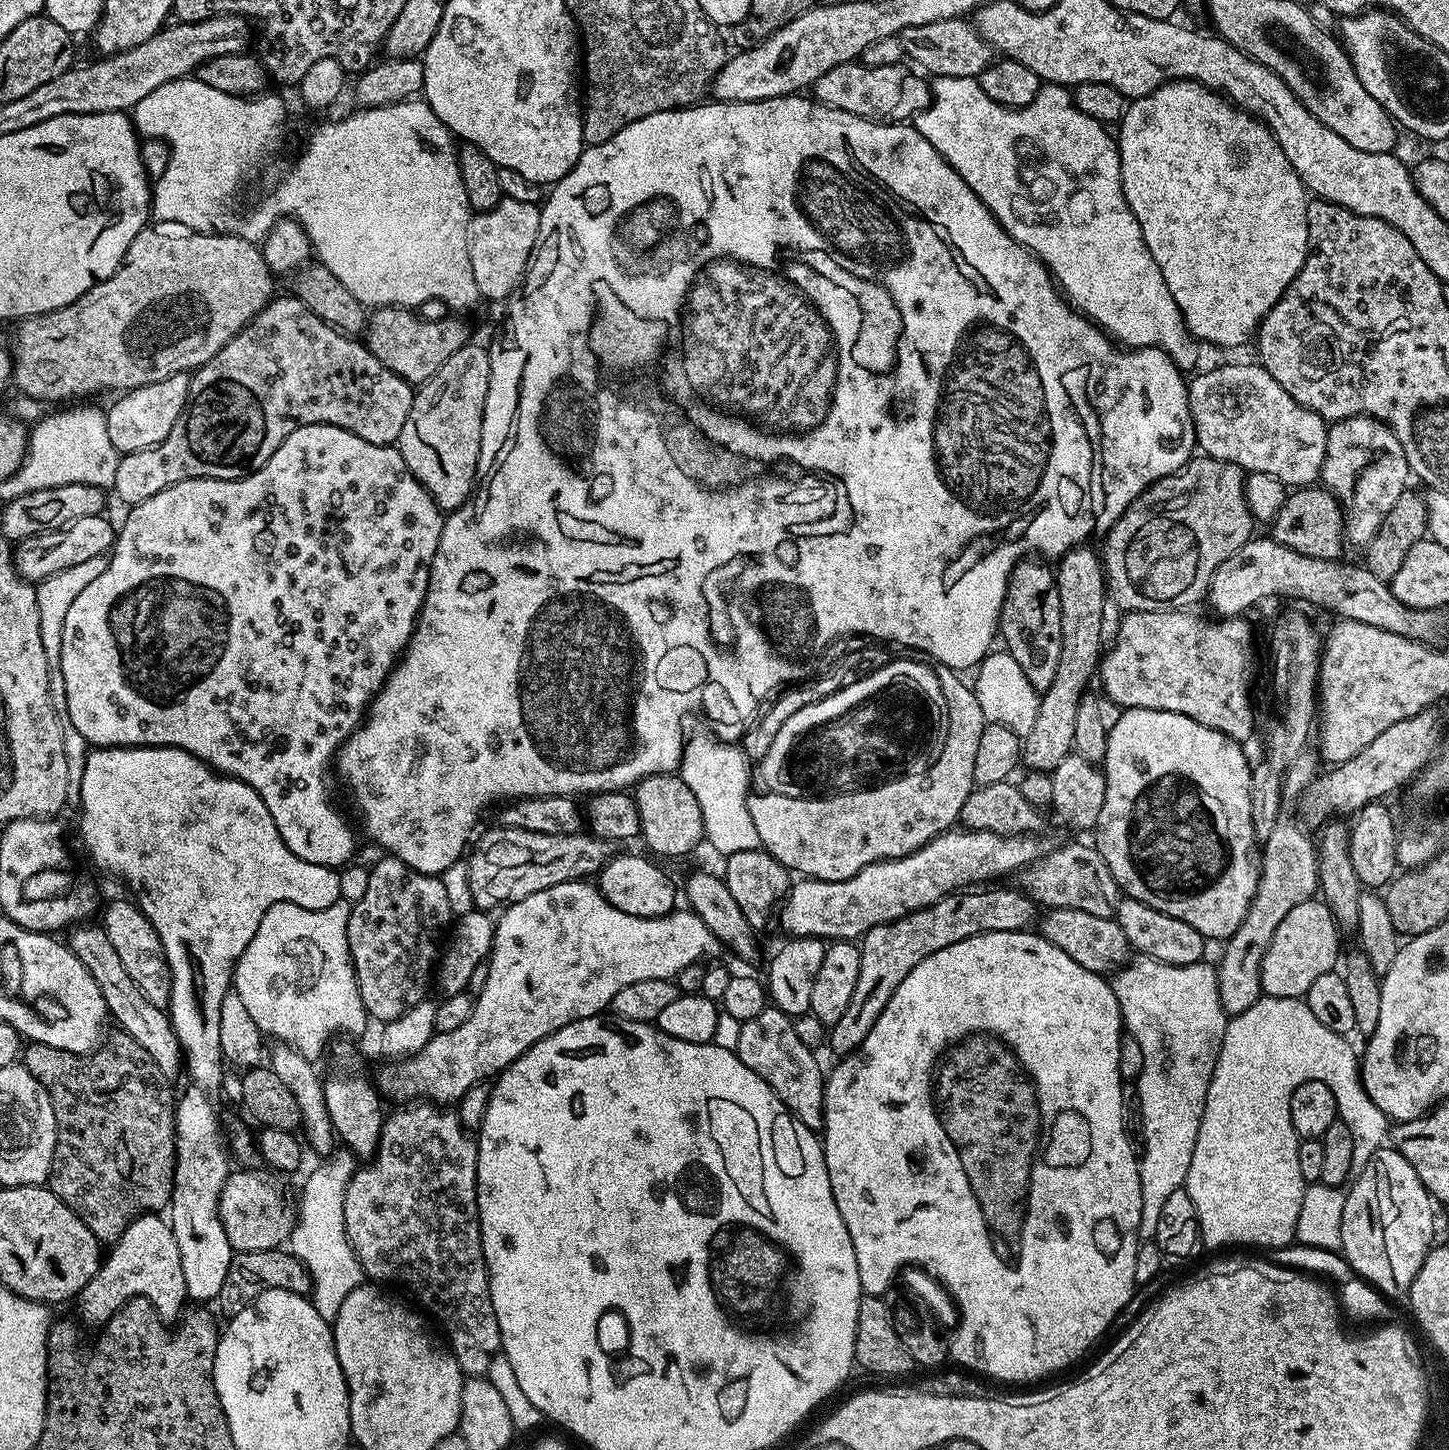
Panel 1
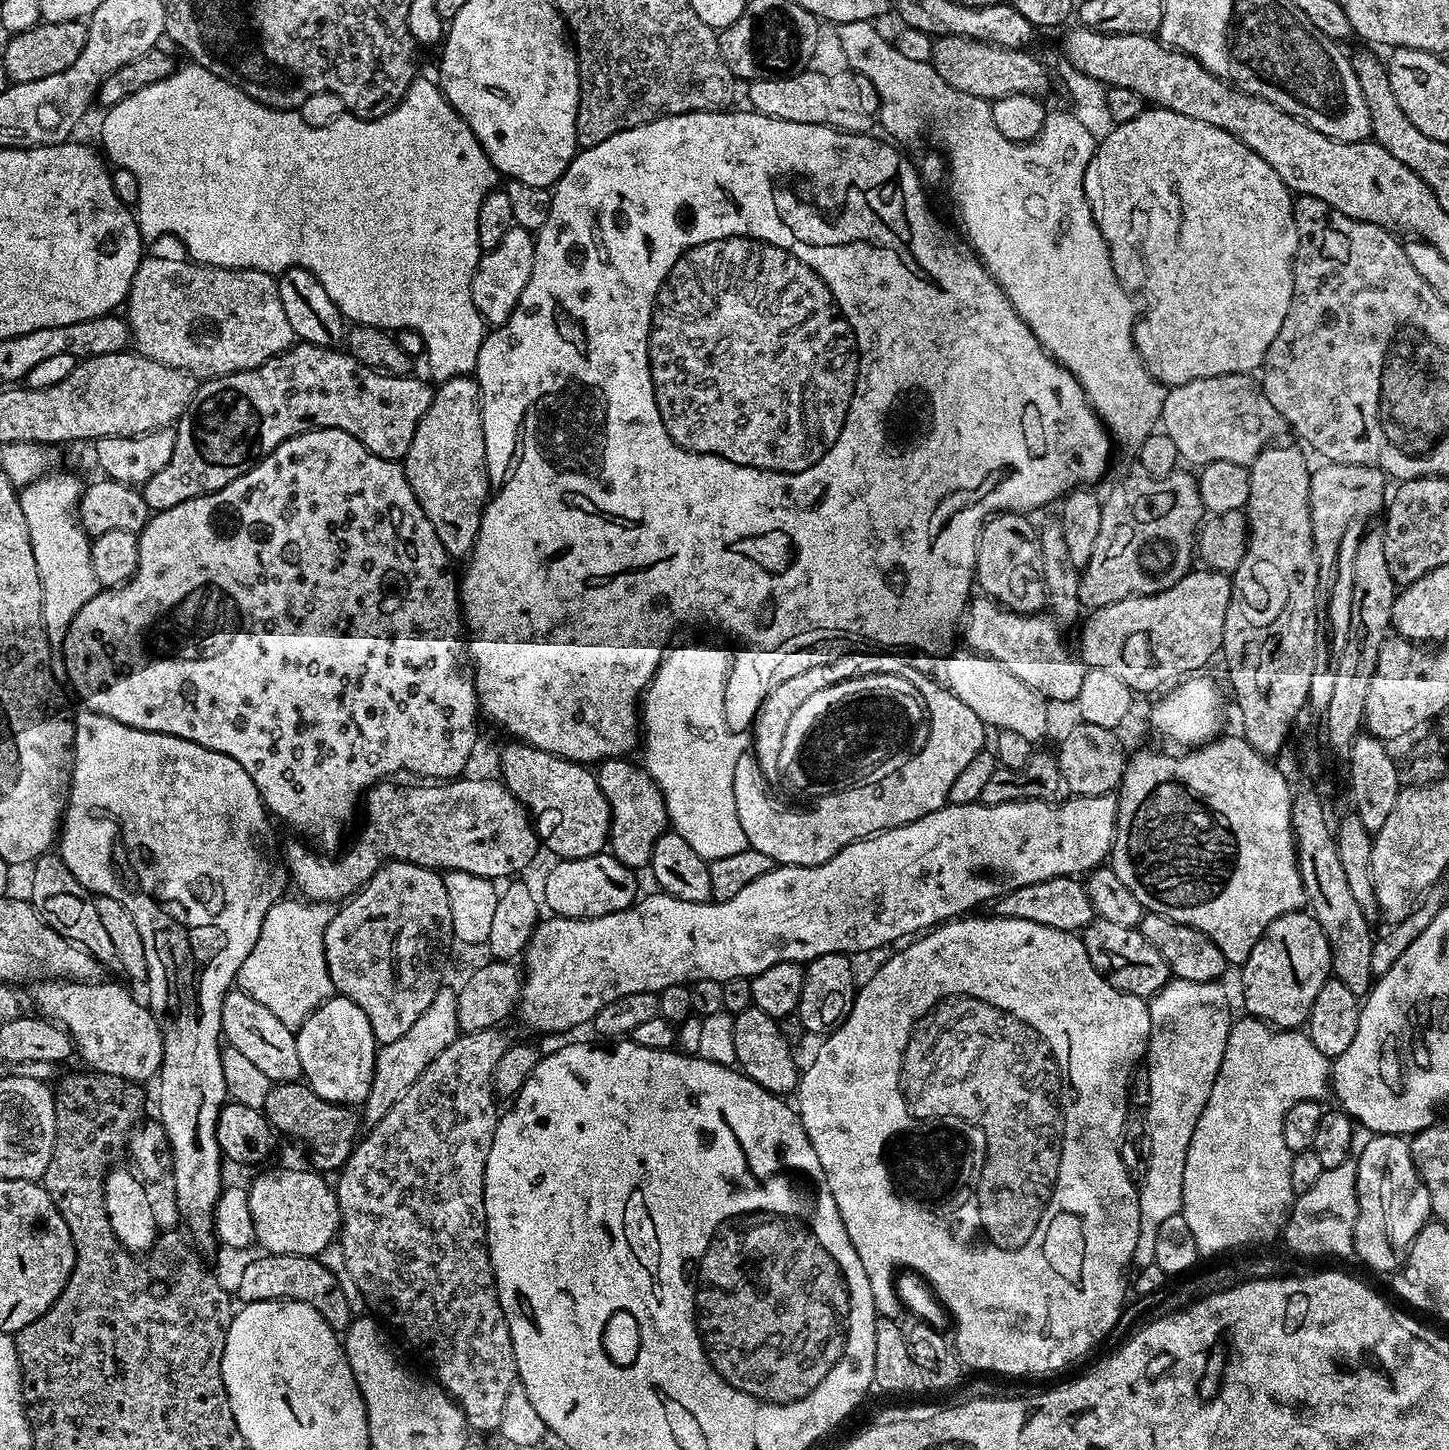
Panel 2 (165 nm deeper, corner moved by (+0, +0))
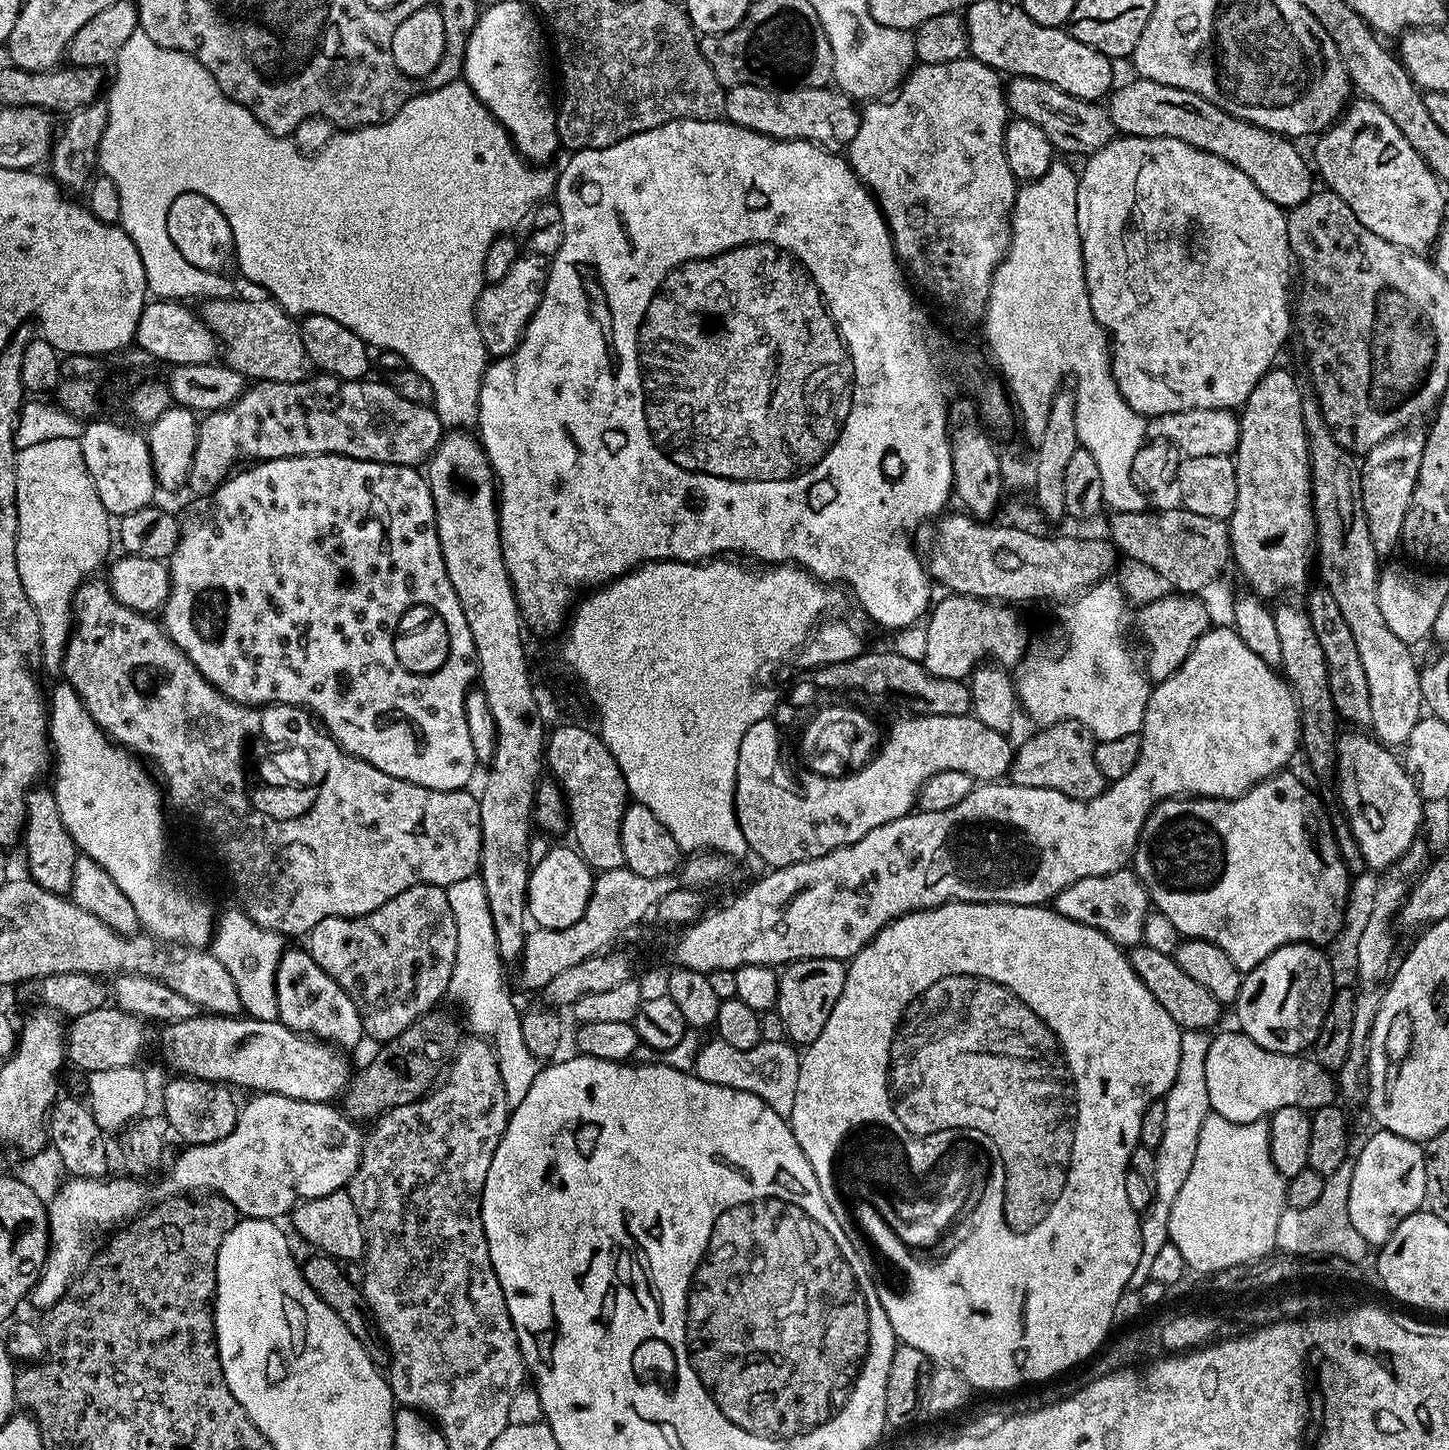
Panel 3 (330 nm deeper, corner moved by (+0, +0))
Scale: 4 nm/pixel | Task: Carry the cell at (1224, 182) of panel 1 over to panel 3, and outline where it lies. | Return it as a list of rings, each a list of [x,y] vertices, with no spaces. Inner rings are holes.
[[[1121,135],[1119,138],[1113,138],[1106,146],[1102,146],[1102,150],[1092,153],[1091,156],[1083,161],[1083,164],[1084,169],[1081,167],[1078,172],[1078,230],[1080,231],[1080,241],[1082,242],[1086,290],[1090,294],[1090,310],[1094,310],[1094,318],[1098,318],[1098,322],[1110,337],[1112,373],[1122,398],[1126,398],[1128,405],[1137,414],[1145,418],[1151,418],[1151,416],[1159,418],[1166,414],[1185,412],[1195,408],[1239,409],[1246,402],[1246,398],[1250,398],[1250,390],[1254,390],[1257,382],[1266,375],[1269,368],[1277,363],[1276,355],[1279,354],[1280,347],[1288,340],[1288,328],[1290,332],[1290,292],[1288,296],[1288,279],[1291,276],[1293,279],[1294,276],[1294,257],[1292,247],[1288,241],[1288,217],[1285,209],[1280,208],[1274,202],[1270,202],[1270,198],[1266,198],[1266,194],[1262,194],[1262,190],[1258,190],[1258,186],[1254,186],[1254,182],[1250,182],[1250,178],[1246,178],[1246,174],[1242,174],[1242,170],[1238,170],[1238,166],[1234,166],[1206,150],[1198,150],[1178,138],[1142,138],[1141,136]]]

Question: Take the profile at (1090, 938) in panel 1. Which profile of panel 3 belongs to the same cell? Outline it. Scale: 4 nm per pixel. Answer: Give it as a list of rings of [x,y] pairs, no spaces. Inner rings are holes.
[[[1141,942],[1127,953],[1127,957],[1134,971],[1142,978],[1146,990],[1150,990],[1154,998],[1158,998],[1158,1002],[1166,1009],[1166,1014],[1174,1018],[1181,1030],[1212,1030],[1219,1022],[1222,1011],[1220,1001],[1212,997],[1206,986],[1194,982],[1194,978],[1190,978],[1190,974],[1186,974],[1182,966],[1178,966],[1175,955],[1161,954],[1159,950]]]

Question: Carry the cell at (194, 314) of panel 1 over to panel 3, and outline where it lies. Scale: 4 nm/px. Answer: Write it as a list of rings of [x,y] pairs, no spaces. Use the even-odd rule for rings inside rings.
[[[208,298],[198,315],[204,325],[216,335],[222,349],[223,363],[238,370],[249,381],[273,380],[298,382],[305,380],[314,365],[302,346],[299,323],[289,316],[275,300],[232,300],[233,298]]]

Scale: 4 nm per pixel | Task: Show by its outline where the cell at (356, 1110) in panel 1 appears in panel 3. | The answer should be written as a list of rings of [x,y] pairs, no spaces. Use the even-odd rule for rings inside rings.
[[[303,947],[293,952],[292,949],[285,951],[280,959],[276,971],[276,997],[278,1018],[290,1030],[311,1034],[341,1050],[349,1050],[365,1039],[360,1015],[346,990],[342,990],[342,986],[338,986],[338,982],[334,982]]]

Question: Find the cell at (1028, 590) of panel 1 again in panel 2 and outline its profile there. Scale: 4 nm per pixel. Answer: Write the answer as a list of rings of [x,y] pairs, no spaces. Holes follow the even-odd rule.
[[[1002,512],[989,516],[982,526],[980,536],[976,540],[976,579],[985,597],[997,600],[1004,608],[1012,612],[1020,612],[1023,616],[1040,614],[1045,611],[1048,603],[1048,591],[1042,568],[1042,550],[1040,549],[1040,533],[1037,525],[1031,524],[1027,515],[1019,512]]]

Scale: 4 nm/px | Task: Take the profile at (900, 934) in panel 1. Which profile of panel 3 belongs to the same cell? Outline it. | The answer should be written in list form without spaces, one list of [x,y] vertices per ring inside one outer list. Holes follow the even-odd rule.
[[[1131,867],[1119,868],[1110,874],[1078,878],[1056,895],[1054,907],[1062,918],[1070,918],[1082,926],[1090,926],[1125,950],[1131,950],[1144,938],[1144,923],[1150,911],[1146,886]]]

